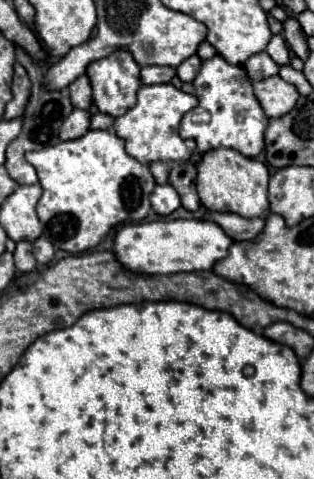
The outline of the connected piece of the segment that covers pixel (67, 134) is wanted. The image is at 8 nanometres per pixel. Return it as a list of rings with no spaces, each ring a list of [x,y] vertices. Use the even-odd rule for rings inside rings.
[[[72,110],[60,128],[60,140],[76,140],[84,136],[90,128],[90,114],[86,110]]]

